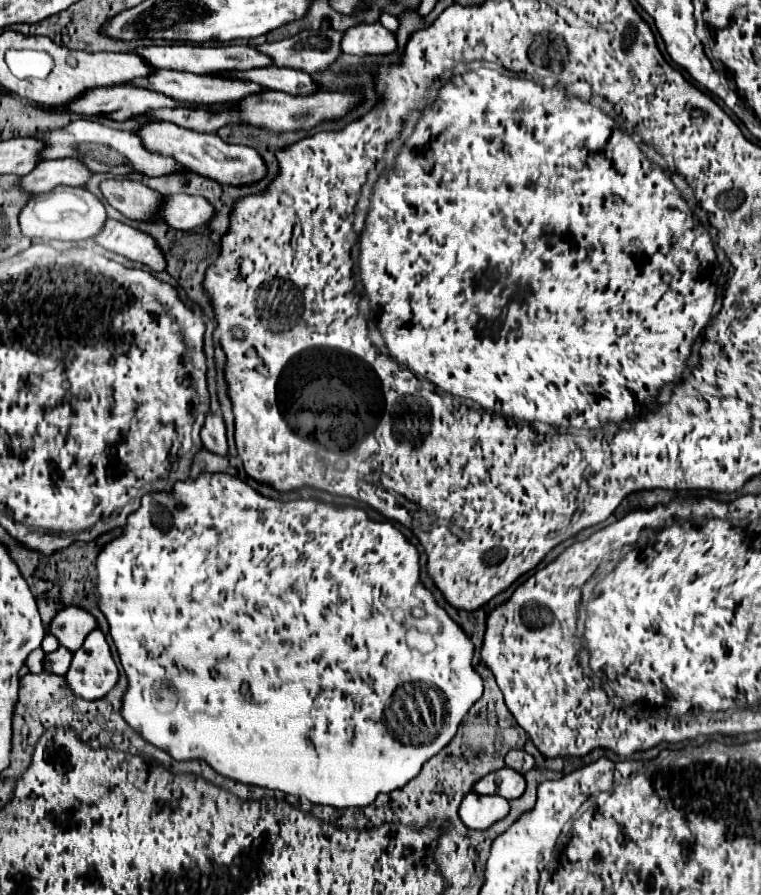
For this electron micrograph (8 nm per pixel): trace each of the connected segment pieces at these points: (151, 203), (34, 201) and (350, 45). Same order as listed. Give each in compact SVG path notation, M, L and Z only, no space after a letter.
M105 179L99 185L103 197L111 207L121 211L129 219L137 221L153 221L155 211L159 209L161 193L147 189L141 181L131 179Z
M59 185L51 193L33 195L19 213L19 225L21 225L23 235L29 239L39 239L39 241L89 239L103 227L105 219L107 219L105 207L99 197L95 197L83 187L69 187L69 185Z
M379 21L359 23L345 29L341 49L351 55L387 55L397 49L395 37Z

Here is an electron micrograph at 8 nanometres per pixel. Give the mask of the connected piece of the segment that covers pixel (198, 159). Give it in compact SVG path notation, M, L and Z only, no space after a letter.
M147 121L139 129L135 129L135 135L141 139L143 147L151 153L159 153L163 157L173 157L183 167L205 175L215 177L217 181L229 183L229 185L245 185L251 181L259 181L265 175L265 163L259 157L259 153L245 145L229 145L221 141L215 133L197 133L183 127L177 127L167 121Z

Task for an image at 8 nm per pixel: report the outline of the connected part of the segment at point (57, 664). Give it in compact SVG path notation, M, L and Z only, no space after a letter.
M59 647L55 649L53 653L47 653L45 659L43 659L43 667L47 673L53 673L53 675L63 675L67 673L67 665L71 663L71 651Z

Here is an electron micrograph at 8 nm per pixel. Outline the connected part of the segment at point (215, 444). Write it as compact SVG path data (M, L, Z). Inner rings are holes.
M213 413L205 415L205 423L201 427L201 441L209 451L213 451L217 455L227 453L225 423L223 423L223 419L219 415L213 415Z

